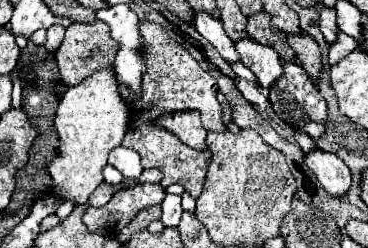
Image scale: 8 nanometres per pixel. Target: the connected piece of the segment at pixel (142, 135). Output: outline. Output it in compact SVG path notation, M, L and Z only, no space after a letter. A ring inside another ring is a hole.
M141 22L141 34L143 34L143 50L147 56L147 72L143 80L143 92L141 102L131 108L131 122L129 130L123 138L123 146L137 150L141 156L143 168L159 168L163 172L161 186L169 186L171 182L181 182L191 196L195 196L195 188L203 188L203 180L207 174L207 166L211 162L211 154L207 150L191 150L185 146L177 136L165 130L157 130L151 120L161 116L163 112L175 112L175 110L200 110L203 128L209 132L223 132L227 126L221 120L221 104L217 100L217 80L199 66L197 60L179 44L177 38L173 38L167 30L163 30L159 24Z

